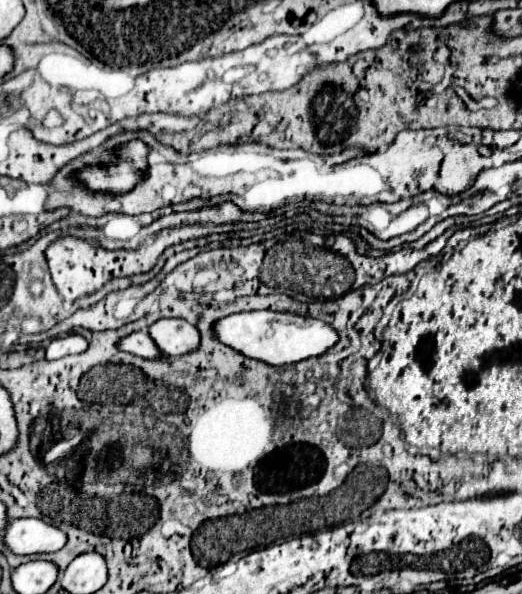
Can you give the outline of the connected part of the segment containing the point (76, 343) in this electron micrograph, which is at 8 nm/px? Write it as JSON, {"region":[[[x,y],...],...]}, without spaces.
{"region":[[[68,335],[68,337],[60,337],[60,339],[54,339],[48,349],[46,349],[46,359],[48,361],[54,361],[54,359],[60,359],[64,355],[70,355],[70,353],[82,353],[88,349],[88,341],[82,337],[82,335]]]}

